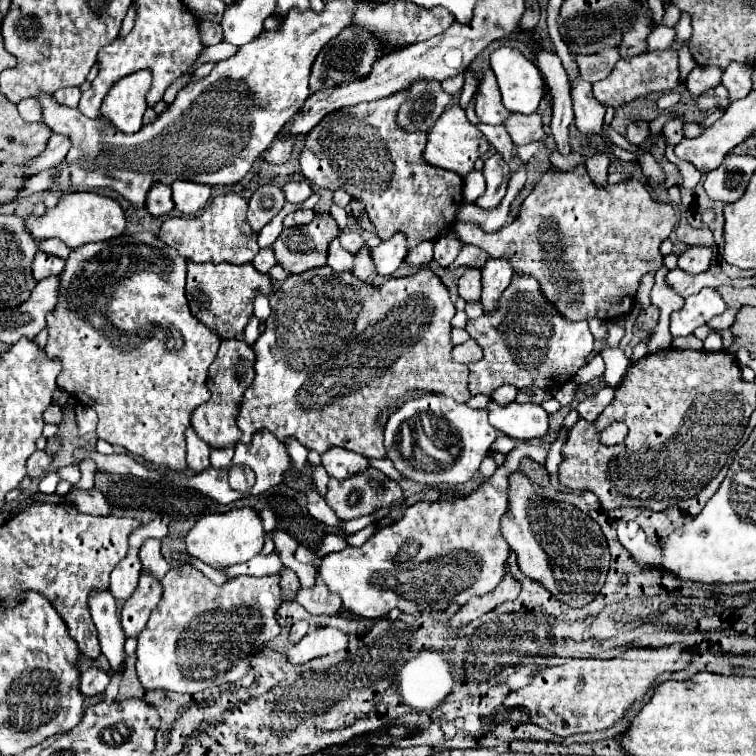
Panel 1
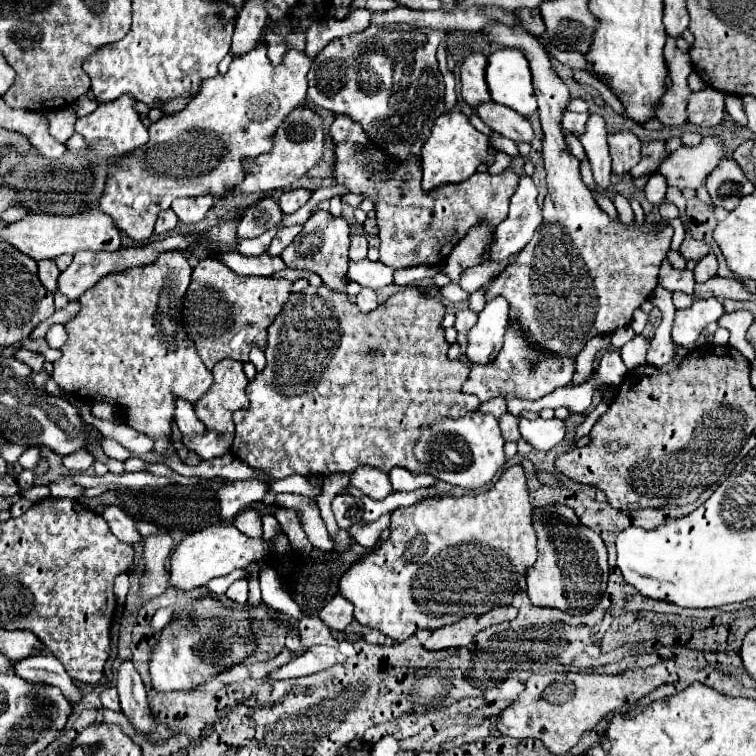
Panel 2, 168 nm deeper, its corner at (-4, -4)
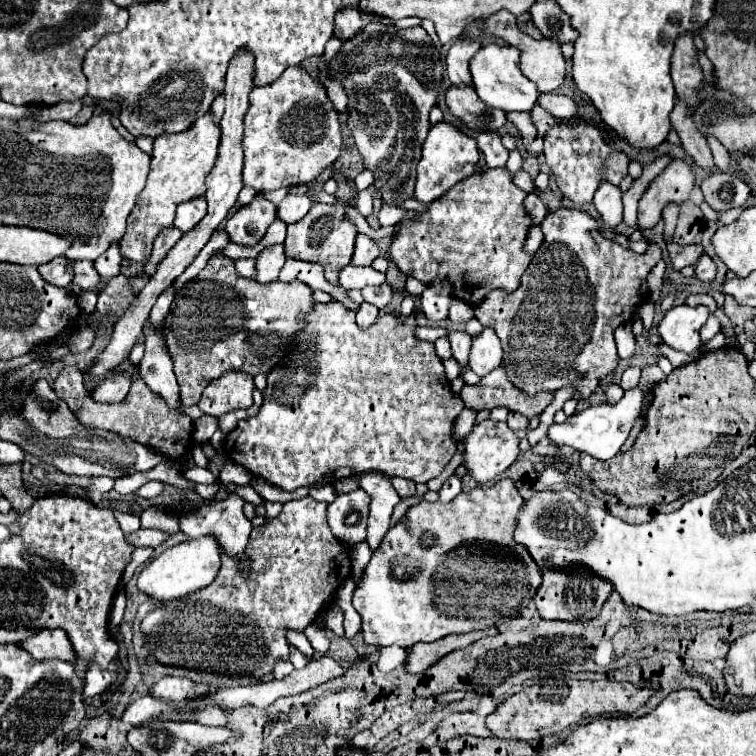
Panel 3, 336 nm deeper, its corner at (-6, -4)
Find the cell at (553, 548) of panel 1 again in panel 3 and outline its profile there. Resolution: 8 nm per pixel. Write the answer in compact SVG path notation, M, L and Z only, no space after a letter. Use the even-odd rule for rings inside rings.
M582 567L570 571L544 571L542 587L536 591L536 607L544 619L562 619L562 621L588 621L594 619L598 611L598 579Z

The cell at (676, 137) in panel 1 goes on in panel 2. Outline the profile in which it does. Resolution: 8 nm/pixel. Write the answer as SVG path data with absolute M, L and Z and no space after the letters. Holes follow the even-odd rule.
M652 141L648 145L642 145L642 157L640 161L630 169L632 177L642 177L648 173L656 173L656 167L664 161L664 141Z

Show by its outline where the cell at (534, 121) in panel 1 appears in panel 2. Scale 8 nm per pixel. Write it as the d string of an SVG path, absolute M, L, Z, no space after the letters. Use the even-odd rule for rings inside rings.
M492 101L480 103L476 107L476 115L486 125L490 125L494 131L498 131L500 135L504 135L512 141L530 143L534 139L534 131L532 131L530 121L526 117L522 117L520 113L504 107L504 105L498 105L498 103L492 103Z

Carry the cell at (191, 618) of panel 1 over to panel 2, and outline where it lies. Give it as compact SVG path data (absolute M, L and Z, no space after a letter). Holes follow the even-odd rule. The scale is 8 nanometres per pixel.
M202 595L192 603L198 625L186 625L184 619L172 621L164 627L158 645L152 651L150 675L152 685L158 691L190 691L202 685L208 677L216 677L224 669L240 663L254 649L254 639L248 633L252 609L248 607L226 607L224 603Z

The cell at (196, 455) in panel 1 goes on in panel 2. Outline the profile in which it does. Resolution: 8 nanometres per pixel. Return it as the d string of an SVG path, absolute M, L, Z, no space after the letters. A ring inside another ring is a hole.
M174 397L174 421L182 433L196 433L206 431L204 423L196 417L194 405L188 399Z

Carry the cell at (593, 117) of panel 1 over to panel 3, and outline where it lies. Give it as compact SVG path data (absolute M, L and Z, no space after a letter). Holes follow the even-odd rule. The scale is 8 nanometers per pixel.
M606 181L602 185L598 185L598 191L594 195L594 205L608 227L616 227L622 221L622 191L620 191L620 187L606 183Z

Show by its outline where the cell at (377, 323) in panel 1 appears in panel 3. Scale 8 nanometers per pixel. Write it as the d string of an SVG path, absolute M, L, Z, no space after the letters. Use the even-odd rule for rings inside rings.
M330 301L330 303L314 303L314 311L310 311L310 315L306 315L306 319L300 317L298 325L302 325L302 329L296 335L292 335L290 353L266 377L264 403L262 403L260 411L254 417L238 421L238 427L226 435L226 447L224 449L226 449L228 457L234 463L246 467L252 475L262 477L262 479L270 481L272 485L278 485L280 489L286 489L286 491L294 491L298 487L308 487L308 485L318 483L318 481L334 485L338 479L352 477L352 475L358 475L358 473L370 471L370 469L380 469L388 475L412 479L414 483L426 483L428 479L438 477L444 471L444 467L450 463L452 455L456 453L458 441L454 439L454 421L460 415L460 411L464 409L464 403L450 389L450 381L444 375L444 365L442 365L442 359L436 355L434 343L420 341L416 337L418 325L416 325L414 317L406 317L404 321L400 321L400 315L384 313L382 317L378 317L378 321L374 325L362 329L356 325L354 311L350 311L348 307L344 307L338 301Z

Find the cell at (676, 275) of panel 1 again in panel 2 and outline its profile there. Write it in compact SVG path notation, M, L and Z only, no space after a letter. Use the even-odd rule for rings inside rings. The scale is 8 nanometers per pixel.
M712 277L706 283L696 283L696 297L716 297L716 299L734 299L734 301L750 301L752 293L738 279Z

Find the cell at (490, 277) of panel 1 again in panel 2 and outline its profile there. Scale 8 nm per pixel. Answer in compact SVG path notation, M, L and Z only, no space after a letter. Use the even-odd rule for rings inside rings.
M496 297L486 303L486 307L478 315L478 323L468 331L468 349L466 357L472 363L486 365L496 359L508 325L508 305L504 299Z

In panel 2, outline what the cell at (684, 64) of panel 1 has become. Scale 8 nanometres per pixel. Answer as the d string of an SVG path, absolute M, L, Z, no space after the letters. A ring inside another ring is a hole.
M707 87L708 91L694 93L688 101L688 119L700 127L718 127L724 119L725 93Z

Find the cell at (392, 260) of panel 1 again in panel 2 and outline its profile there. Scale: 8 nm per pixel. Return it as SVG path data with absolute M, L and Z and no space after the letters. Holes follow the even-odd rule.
M350 261L350 267L348 267L348 279L362 285L362 287L370 287L370 289L380 289L380 287L386 287L392 283L392 275L394 275L394 269L384 265L384 263L374 263L374 261L358 261L358 263L352 263Z

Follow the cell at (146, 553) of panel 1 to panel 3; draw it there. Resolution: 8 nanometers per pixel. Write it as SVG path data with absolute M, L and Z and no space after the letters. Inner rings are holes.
M112 509L112 513L114 513L114 517L118 519L118 523L120 523L120 527L122 527L124 533L130 533L130 531L138 531L138 529L140 529L140 517L122 513L122 511L118 511L118 509Z

